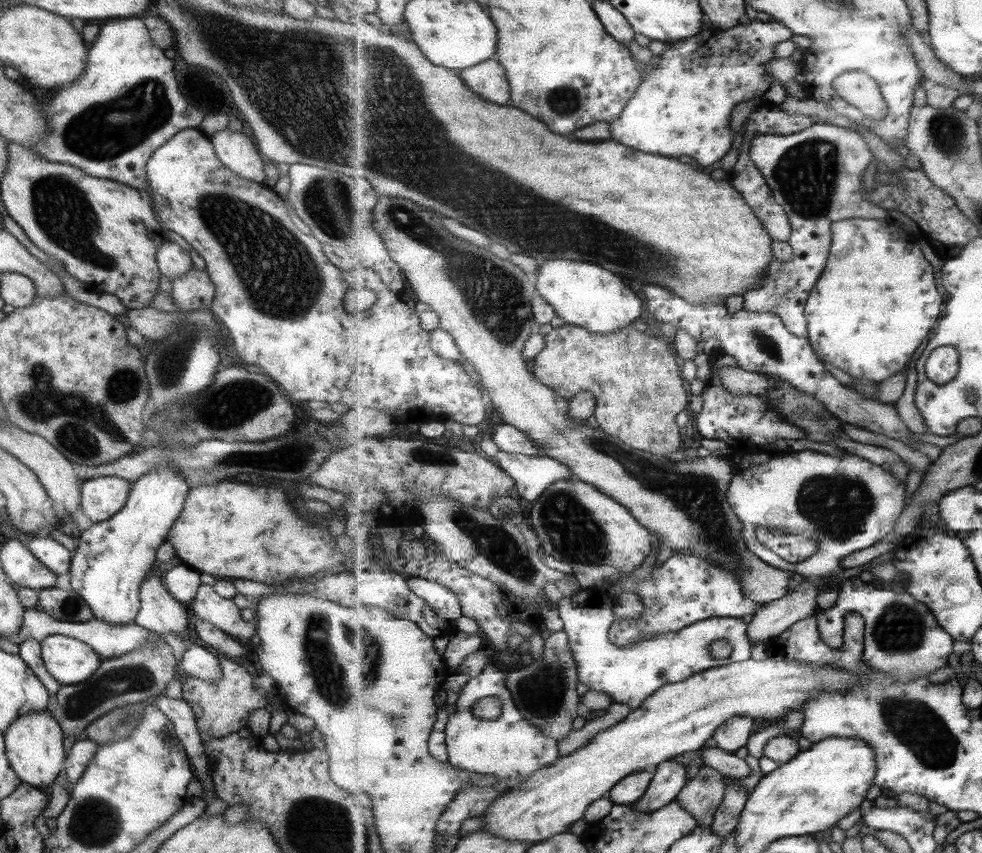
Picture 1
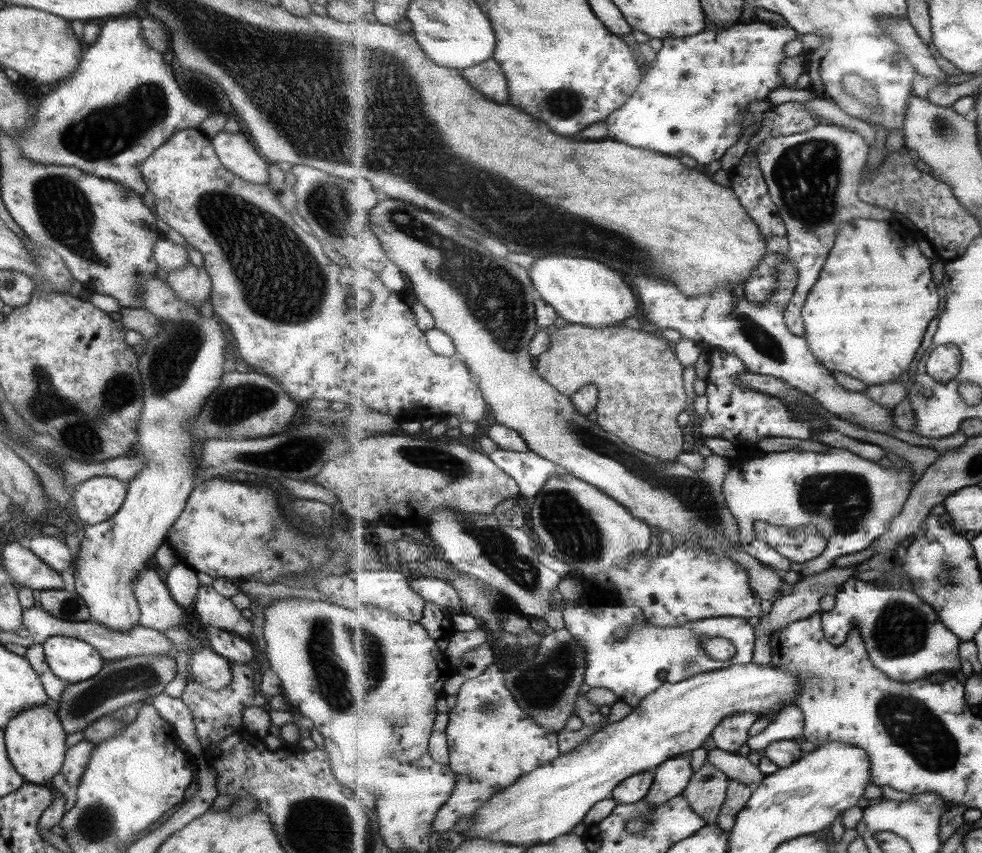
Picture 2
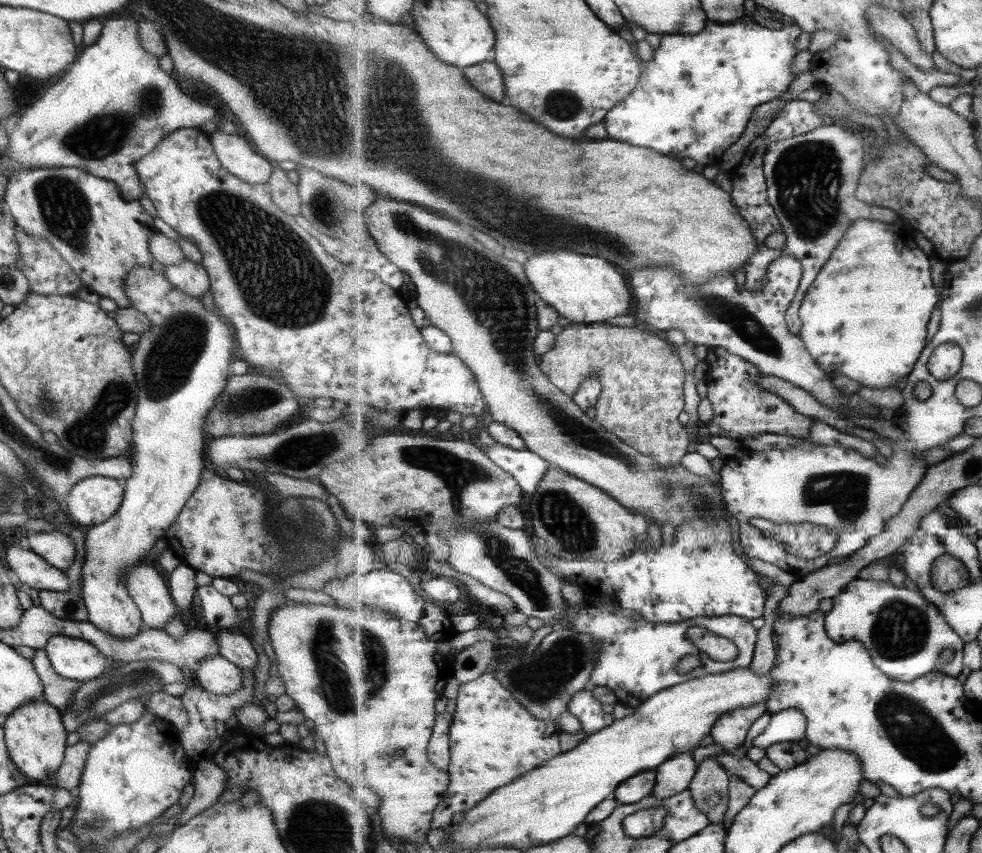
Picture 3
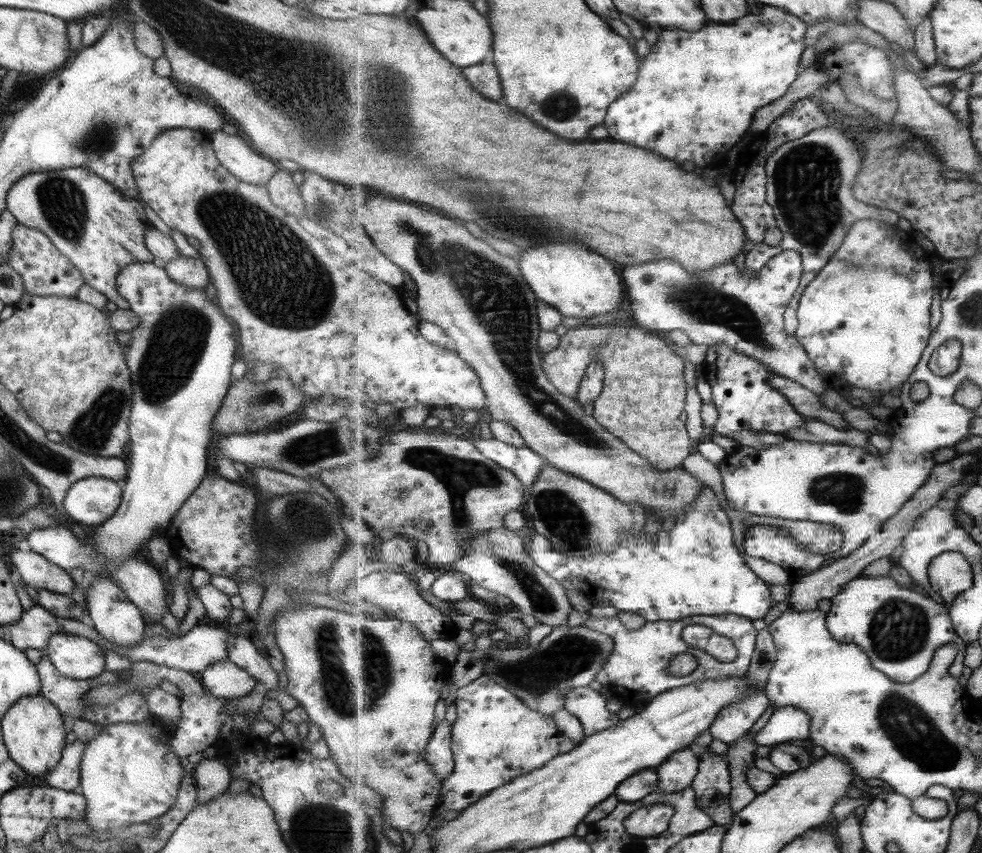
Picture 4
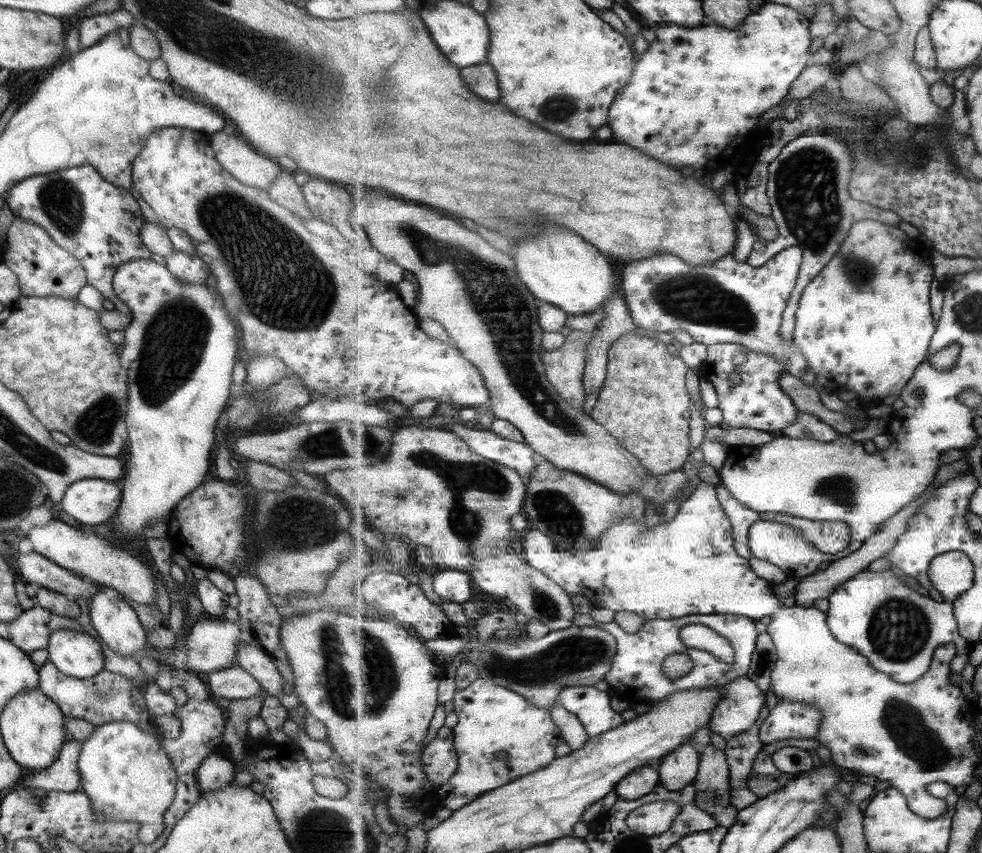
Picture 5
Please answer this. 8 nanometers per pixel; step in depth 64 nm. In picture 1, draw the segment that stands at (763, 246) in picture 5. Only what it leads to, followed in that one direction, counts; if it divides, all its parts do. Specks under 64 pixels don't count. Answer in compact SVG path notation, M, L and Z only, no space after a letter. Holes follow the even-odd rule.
M817 121L792 135L759 134L753 140L751 159L764 173L773 196L789 216L793 234L788 243L794 253L790 261L770 262L762 284L756 284L744 295L744 309L777 313L792 334L809 337L805 311L832 254L832 227L840 220L887 216L887 210L881 208L879 216L875 216L877 208L864 198L863 172L869 168L873 157L861 134L827 121Z

